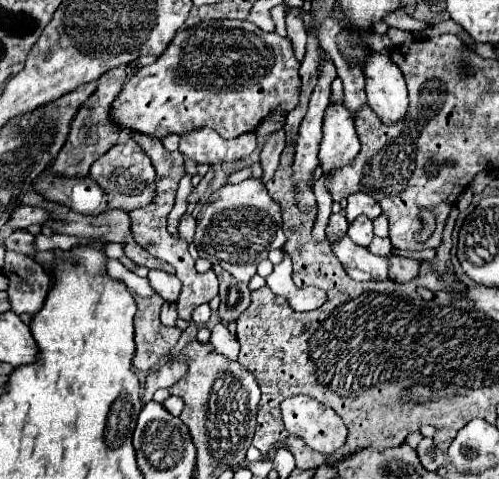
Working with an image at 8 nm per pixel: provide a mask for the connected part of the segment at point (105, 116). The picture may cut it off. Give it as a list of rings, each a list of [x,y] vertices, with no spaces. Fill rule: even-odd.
[[[122,65],[122,67],[114,67],[110,71],[106,71],[100,79],[98,79],[98,87],[94,91],[94,95],[90,95],[90,99],[78,109],[78,113],[74,115],[72,123],[70,123],[70,135],[68,135],[68,141],[64,143],[62,151],[58,153],[56,157],[56,163],[52,165],[54,171],[62,173],[62,175],[68,175],[68,177],[86,177],[88,171],[90,171],[90,165],[100,157],[104,155],[110,147],[114,147],[114,143],[118,141],[118,133],[120,133],[120,127],[112,121],[112,103],[114,99],[120,95],[122,91],[122,85],[126,83],[126,77],[128,77],[128,65]]]

